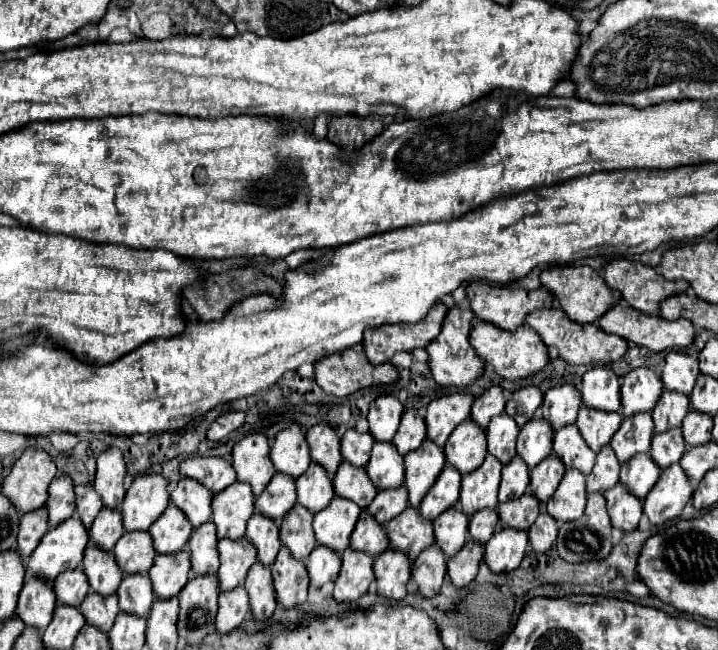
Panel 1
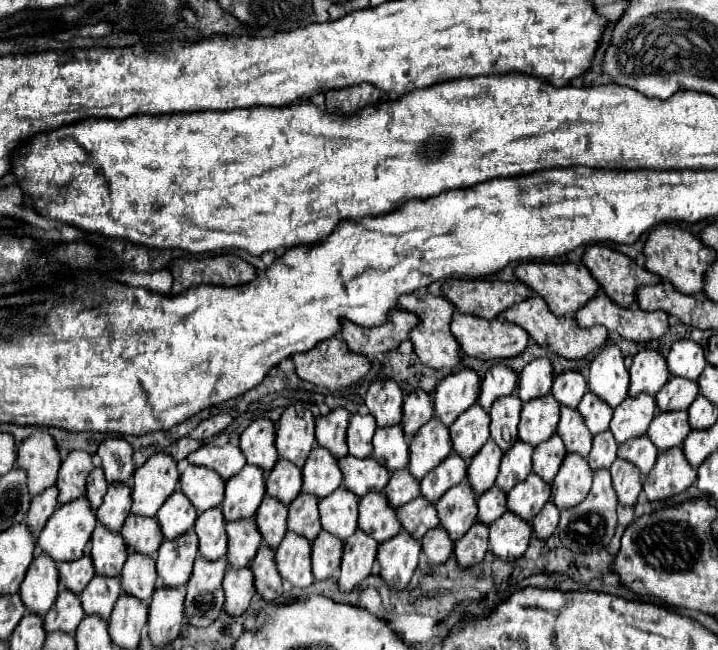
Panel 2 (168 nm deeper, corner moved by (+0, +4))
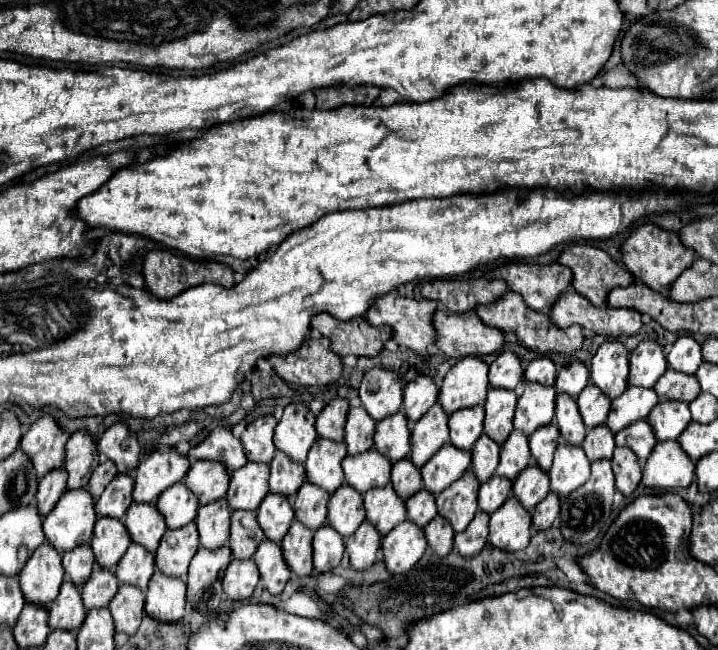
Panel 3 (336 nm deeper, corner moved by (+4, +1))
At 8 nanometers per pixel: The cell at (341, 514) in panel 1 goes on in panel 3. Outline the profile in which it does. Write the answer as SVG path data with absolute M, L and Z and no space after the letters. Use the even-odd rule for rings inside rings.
M342 484L332 496L328 504L328 524L340 532L340 536L348 538L366 518L362 494L348 484Z

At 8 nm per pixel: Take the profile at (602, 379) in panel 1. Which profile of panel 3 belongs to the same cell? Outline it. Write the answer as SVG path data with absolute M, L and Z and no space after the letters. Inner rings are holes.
M606 340L592 358L592 382L610 398L620 396L628 386L628 350L618 340Z

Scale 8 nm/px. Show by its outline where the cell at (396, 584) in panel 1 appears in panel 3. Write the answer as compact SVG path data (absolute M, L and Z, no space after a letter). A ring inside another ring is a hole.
M404 520L382 538L386 568L392 574L408 572L420 560L426 546L428 542L424 538L424 530L418 528L414 522Z

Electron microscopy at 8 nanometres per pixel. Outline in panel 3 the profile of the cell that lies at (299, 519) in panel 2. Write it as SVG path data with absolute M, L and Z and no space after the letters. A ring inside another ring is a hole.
M310 482L302 484L302 488L296 492L294 498L294 512L296 520L300 520L310 530L318 530L326 522L326 504L330 500L330 494Z

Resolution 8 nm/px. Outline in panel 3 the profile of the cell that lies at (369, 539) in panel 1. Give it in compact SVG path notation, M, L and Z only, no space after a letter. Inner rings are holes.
M392 484L382 488L372 488L364 494L364 506L368 520L378 528L382 536L386 536L396 524L406 520L406 504L394 492Z

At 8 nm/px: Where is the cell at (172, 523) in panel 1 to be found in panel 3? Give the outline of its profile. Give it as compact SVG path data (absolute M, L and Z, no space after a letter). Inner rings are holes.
M178 482L174 488L166 488L156 502L158 510L166 518L168 528L180 528L194 520L198 514L198 498L186 488L186 484Z

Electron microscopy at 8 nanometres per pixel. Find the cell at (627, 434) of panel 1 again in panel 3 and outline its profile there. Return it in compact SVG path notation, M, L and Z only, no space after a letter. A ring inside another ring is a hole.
M628 386L626 392L622 392L622 396L612 400L612 410L608 414L606 424L616 434L628 424L644 420L658 402L660 402L658 394L652 388L648 390L648 388Z

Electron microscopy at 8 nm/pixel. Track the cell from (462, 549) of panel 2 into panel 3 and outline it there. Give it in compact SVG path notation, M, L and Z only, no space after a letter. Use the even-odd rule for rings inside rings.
M478 510L468 528L462 534L454 536L454 544L462 556L476 556L484 548L488 538L488 518L490 516L486 512Z

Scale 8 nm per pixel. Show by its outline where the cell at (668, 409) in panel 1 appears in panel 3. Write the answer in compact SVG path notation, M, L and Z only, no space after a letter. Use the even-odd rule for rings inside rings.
M668 368L660 376L654 390L658 392L660 400L682 400L682 402L692 402L702 392L696 376L674 372L672 368Z

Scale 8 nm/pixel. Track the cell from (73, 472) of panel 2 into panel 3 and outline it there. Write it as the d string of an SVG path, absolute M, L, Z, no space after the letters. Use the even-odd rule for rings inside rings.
M76 430L66 444L66 470L68 470L68 488L84 488L90 480L90 474L96 464L96 444L86 430Z

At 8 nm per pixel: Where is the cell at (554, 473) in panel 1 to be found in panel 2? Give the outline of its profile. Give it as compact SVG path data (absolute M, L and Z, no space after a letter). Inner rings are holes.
M558 435L550 437L544 445L538 445L534 449L534 455L532 455L532 463L534 463L534 473L546 481L546 483L552 483L562 461L566 457L566 449L562 445L562 439Z

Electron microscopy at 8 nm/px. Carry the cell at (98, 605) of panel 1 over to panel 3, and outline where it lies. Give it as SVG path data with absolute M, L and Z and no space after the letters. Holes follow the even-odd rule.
M96 566L96 568L92 570L90 580L82 586L84 606L86 606L88 610L108 606L108 602L114 598L114 592L118 590L118 586L120 586L120 584L118 584L118 578L114 576L112 570L106 570L106 568Z

